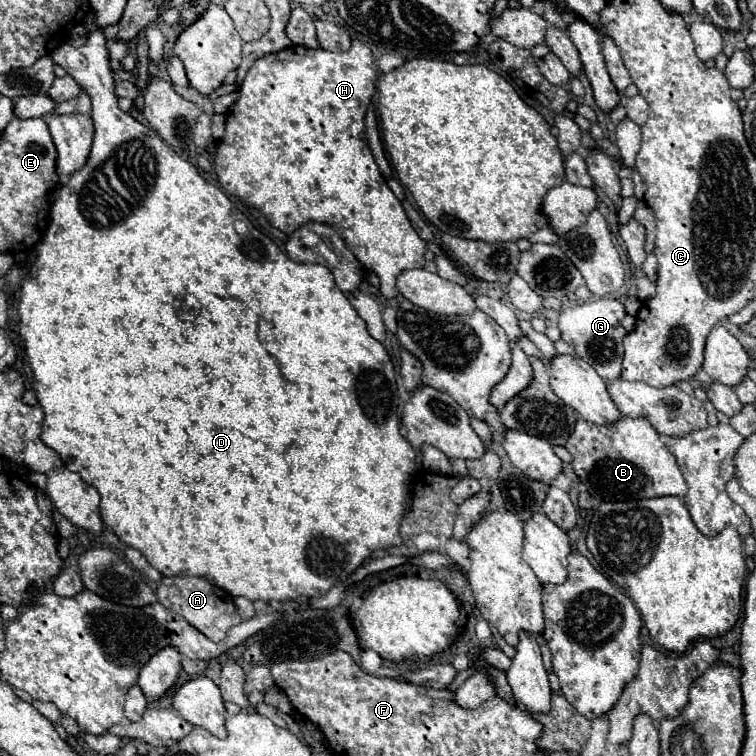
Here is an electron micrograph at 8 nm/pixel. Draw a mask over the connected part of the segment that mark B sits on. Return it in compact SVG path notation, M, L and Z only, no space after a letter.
M619 418L605 426L579 420L565 448L573 456L575 474L597 500L619 502L687 494L687 482L675 456L667 450L657 430L645 418Z

